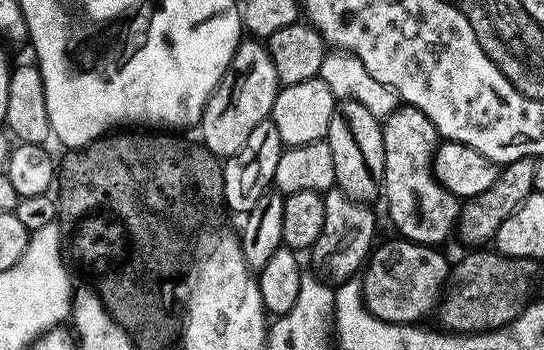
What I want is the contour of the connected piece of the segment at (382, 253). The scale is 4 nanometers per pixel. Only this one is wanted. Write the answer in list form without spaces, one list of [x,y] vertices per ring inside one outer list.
[[[404,239],[396,240],[386,245],[378,244],[372,250],[360,278],[361,298],[365,310],[371,315],[396,325],[407,325],[420,322],[424,313],[430,314],[434,310],[451,272],[451,265],[445,262],[443,254],[437,253],[441,251],[436,248]]]

